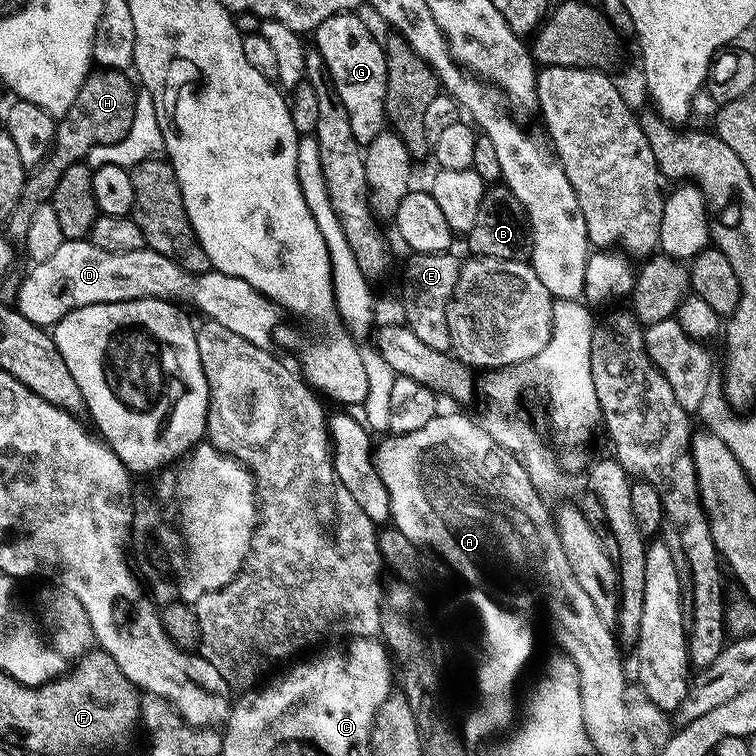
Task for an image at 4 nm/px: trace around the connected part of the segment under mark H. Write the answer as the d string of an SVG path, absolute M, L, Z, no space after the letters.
M106 68L89 72L86 82L82 82L82 90L78 90L78 98L74 98L74 106L70 106L66 115L59 117L56 126L56 143L52 145L51 152L44 159L43 164L25 179L22 186L18 206L6 225L6 235L13 245L22 246L26 242L26 233L30 231L30 222L38 206L51 201L54 186L58 186L58 178L62 178L62 174L66 174L70 166L81 163L94 146L117 144L122 138L126 138L134 122L138 95L133 77L128 75L129 73L124 70Z

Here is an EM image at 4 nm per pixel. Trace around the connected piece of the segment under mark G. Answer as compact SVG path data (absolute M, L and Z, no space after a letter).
M338 12L326 18L326 22L316 28L314 39L314 46L326 58L326 66L334 78L334 86L338 86L342 102L346 102L346 114L350 114L354 138L361 146L374 142L374 138L386 128L384 103L388 71L383 43L375 40L367 22L359 20L352 12Z

